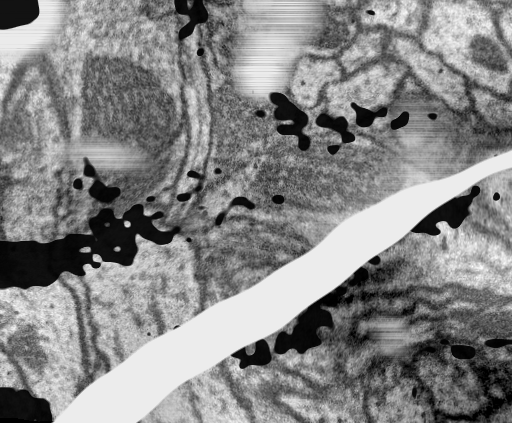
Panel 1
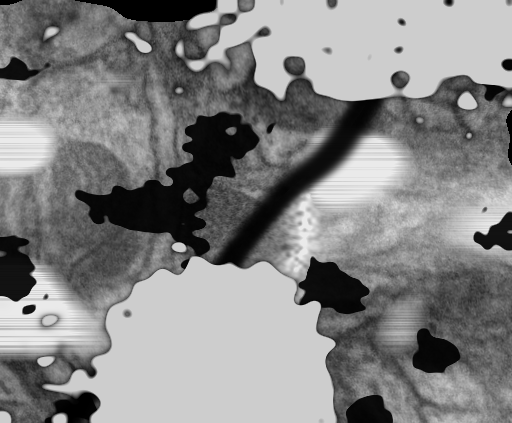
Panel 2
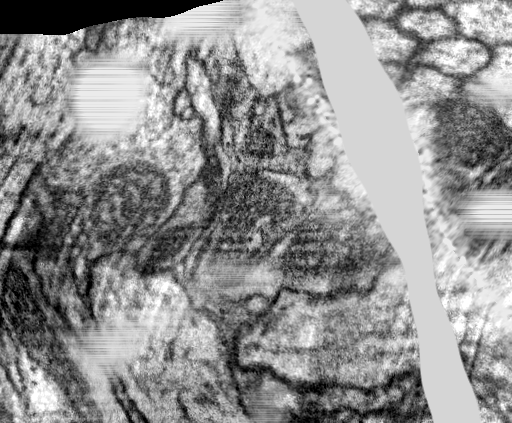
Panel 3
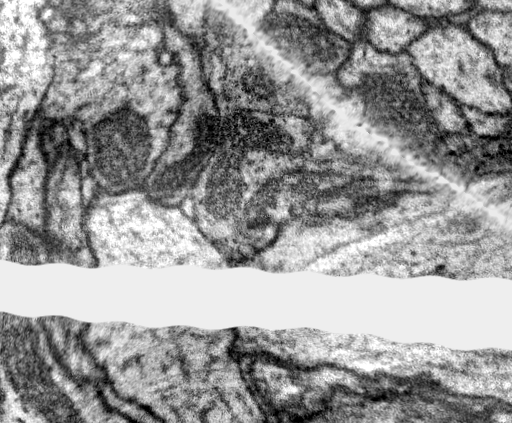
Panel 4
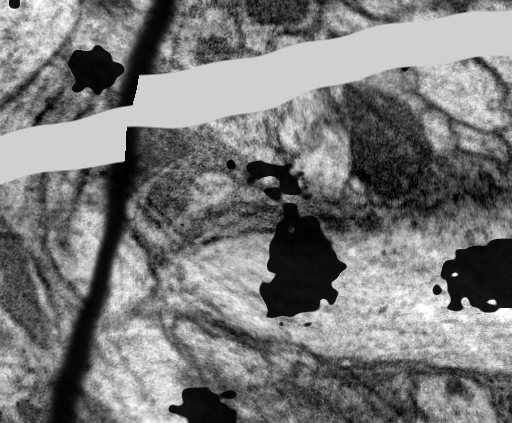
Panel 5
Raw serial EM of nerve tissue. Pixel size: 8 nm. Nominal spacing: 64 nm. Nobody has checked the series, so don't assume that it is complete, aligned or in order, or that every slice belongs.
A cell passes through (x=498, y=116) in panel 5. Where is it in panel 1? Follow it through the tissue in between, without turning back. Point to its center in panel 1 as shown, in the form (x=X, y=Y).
(x=460, y=29)

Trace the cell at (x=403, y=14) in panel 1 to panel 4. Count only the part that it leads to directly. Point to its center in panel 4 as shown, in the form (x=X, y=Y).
(x=389, y=29)

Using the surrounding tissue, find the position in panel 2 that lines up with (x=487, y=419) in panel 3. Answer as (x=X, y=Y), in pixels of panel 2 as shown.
(x=392, y=387)

